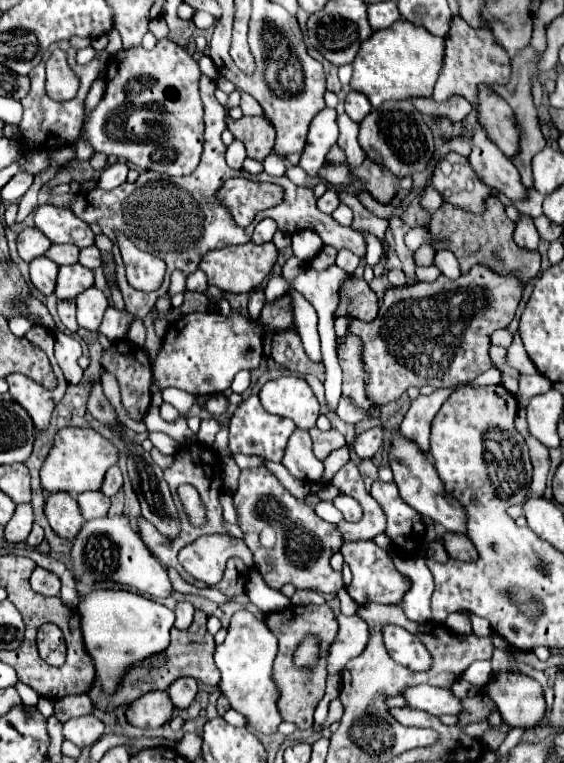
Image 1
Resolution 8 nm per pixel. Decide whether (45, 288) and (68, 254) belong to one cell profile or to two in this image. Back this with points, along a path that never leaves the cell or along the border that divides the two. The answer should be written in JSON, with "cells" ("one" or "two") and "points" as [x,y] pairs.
{"cells":"two","points":[[44,255],[46,256],[46,258],[49,258],[50,260],[56,262],[56,264],[58,264],[59,267]]}

